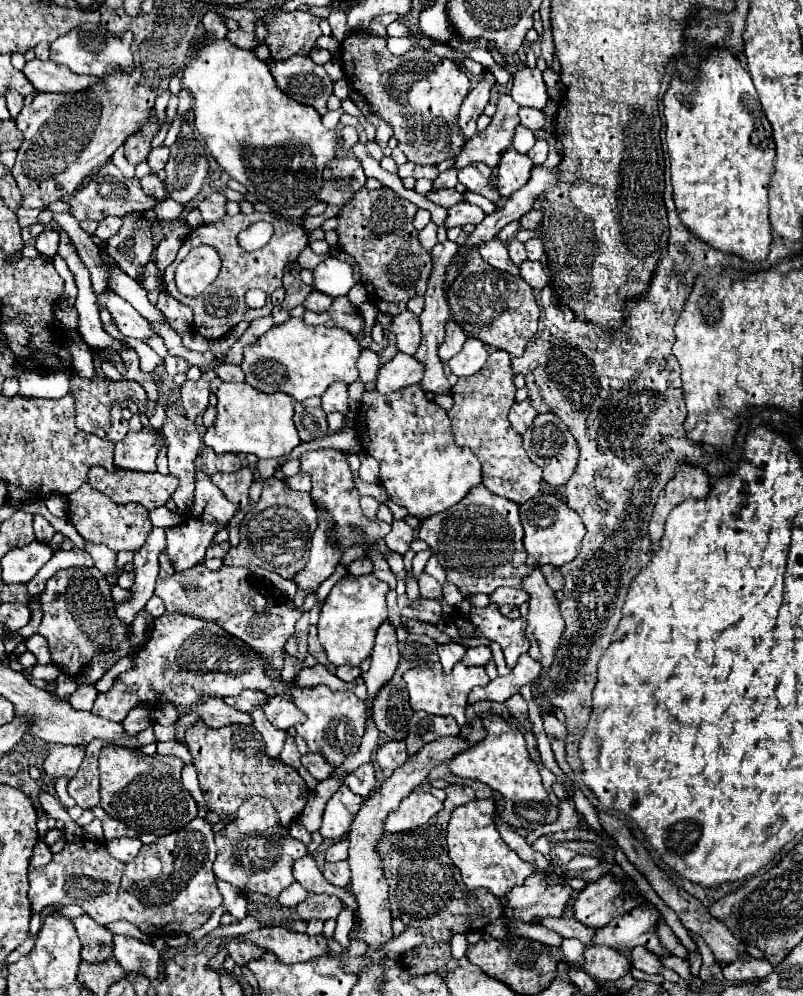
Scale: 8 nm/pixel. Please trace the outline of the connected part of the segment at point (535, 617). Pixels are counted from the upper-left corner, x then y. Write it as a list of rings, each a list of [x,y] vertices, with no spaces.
[[[534,567],[532,573],[522,579],[522,591],[526,591],[530,595],[530,601],[528,601],[530,607],[528,607],[528,615],[526,615],[526,621],[528,621],[526,635],[528,635],[528,641],[530,641],[528,655],[538,659],[542,663],[542,671],[546,671],[550,667],[552,659],[554,659],[556,647],[560,645],[560,635],[564,631],[564,619],[558,611],[558,601],[554,597],[554,591],[548,587],[540,567]]]

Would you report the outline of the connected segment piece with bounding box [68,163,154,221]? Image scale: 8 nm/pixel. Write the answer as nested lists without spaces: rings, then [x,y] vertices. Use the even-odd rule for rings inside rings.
[[[108,163],[98,169],[98,173],[92,175],[88,185],[78,189],[74,197],[68,201],[70,215],[74,215],[78,221],[82,219],[92,219],[92,221],[102,221],[108,215],[124,217],[126,213],[136,213],[136,211],[146,211],[154,207],[154,199],[146,197],[140,183],[136,179],[126,179],[118,173],[118,167],[114,163]]]

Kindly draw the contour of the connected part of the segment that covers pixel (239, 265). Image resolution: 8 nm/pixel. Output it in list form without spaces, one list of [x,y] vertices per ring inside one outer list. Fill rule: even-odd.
[[[254,211],[252,215],[244,215],[244,213],[238,213],[238,215],[234,215],[234,217],[224,215],[222,219],[218,219],[218,221],[214,221],[214,223],[204,223],[204,225],[200,225],[198,229],[194,229],[194,231],[188,235],[184,247],[182,247],[182,249],[178,251],[178,255],[176,255],[176,261],[172,261],[172,263],[166,267],[166,271],[164,271],[166,291],[168,291],[176,301],[188,305],[188,307],[194,311],[194,327],[196,327],[196,331],[198,331],[204,339],[208,339],[208,341],[220,339],[220,337],[224,337],[234,325],[238,325],[240,321],[254,321],[254,319],[260,319],[260,317],[270,315],[270,311],[272,311],[272,307],[274,307],[270,301],[266,301],[266,305],[264,305],[262,309],[250,309],[250,307],[246,307],[246,303],[244,303],[246,291],[250,291],[250,289],[262,289],[262,291],[266,291],[268,295],[272,295],[274,289],[282,287],[284,267],[286,267],[288,263],[294,263],[294,261],[298,259],[300,251],[302,251],[306,245],[308,245],[308,235],[306,235],[306,231],[304,231],[302,227],[292,225],[292,223],[280,223],[280,221],[276,221],[276,219],[272,217],[272,213],[256,213],[256,211]],[[256,221],[268,221],[268,223],[272,223],[274,235],[272,235],[272,239],[266,243],[266,247],[262,247],[262,249],[258,249],[258,251],[252,251],[252,253],[246,253],[246,251],[240,249],[236,237],[238,237],[240,231],[244,231],[248,225],[252,225],[252,223],[256,223]],[[202,243],[204,243],[204,245],[210,245],[210,247],[214,247],[214,249],[218,251],[218,255],[220,255],[220,259],[222,259],[222,269],[220,269],[218,277],[214,279],[214,283],[212,283],[210,287],[206,287],[206,291],[204,291],[202,295],[198,295],[198,297],[184,297],[184,295],[180,295],[180,293],[176,291],[174,271],[176,271],[176,267],[178,267],[178,263],[186,257],[186,253],[188,253],[192,247],[198,247],[198,245],[202,245]]]

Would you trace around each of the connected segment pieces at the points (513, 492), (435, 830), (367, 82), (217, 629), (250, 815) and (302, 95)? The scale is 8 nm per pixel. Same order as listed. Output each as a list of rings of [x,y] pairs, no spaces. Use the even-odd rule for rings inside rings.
[[[500,349],[492,351],[478,373],[472,377],[460,377],[452,387],[450,395],[454,397],[454,407],[448,411],[448,419],[452,423],[450,429],[456,443],[470,447],[472,453],[480,459],[484,487],[494,495],[524,503],[538,495],[542,469],[528,459],[522,447],[522,437],[512,431],[512,425],[506,419],[516,395],[516,385],[512,379],[514,371],[510,365],[510,355]]]
[[[454,783],[446,787],[444,809],[434,815],[426,825],[406,833],[384,833],[380,839],[380,855],[384,855],[384,877],[390,885],[392,917],[398,917],[408,927],[418,927],[424,935],[420,947],[406,951],[400,957],[400,965],[410,975],[438,973],[452,963],[450,939],[456,933],[470,933],[484,929],[502,917],[504,907],[488,889],[470,891],[464,887],[458,867],[448,859],[446,849],[446,825],[452,811],[474,799],[474,791],[468,785]],[[416,951],[416,955],[412,955]]]
[[[352,31],[342,41],[340,53],[348,83],[374,105],[378,117],[392,125],[398,147],[408,161],[436,165],[460,153],[464,137],[456,119],[460,103],[468,95],[470,79],[454,61],[442,59],[424,47],[410,49],[406,55],[392,55],[386,47],[386,37],[366,31]]]
[[[164,613],[154,621],[154,629],[146,647],[136,655],[136,663],[130,671],[120,675],[110,691],[100,693],[94,701],[92,713],[110,721],[124,721],[128,711],[138,703],[172,703],[172,705],[190,705],[200,697],[228,697],[238,695],[244,689],[264,691],[268,697],[284,695],[292,699],[294,687],[316,687],[326,685],[330,691],[354,689],[356,683],[344,683],[334,673],[322,665],[304,667],[296,679],[284,683],[284,679],[268,679],[264,671],[264,659],[256,655],[242,639],[228,635],[220,625],[196,619],[184,613]]]
[[[252,797],[240,805],[236,819],[216,833],[216,849],[218,855],[214,861],[214,875],[218,879],[236,885],[242,893],[256,891],[270,897],[278,897],[294,883],[292,865],[298,857],[308,853],[304,843],[292,839],[288,829],[280,827],[276,809],[264,797]]]
[[[292,57],[270,63],[276,85],[294,101],[312,105],[324,115],[326,101],[332,95],[332,81],[322,65],[312,63],[310,57]]]

